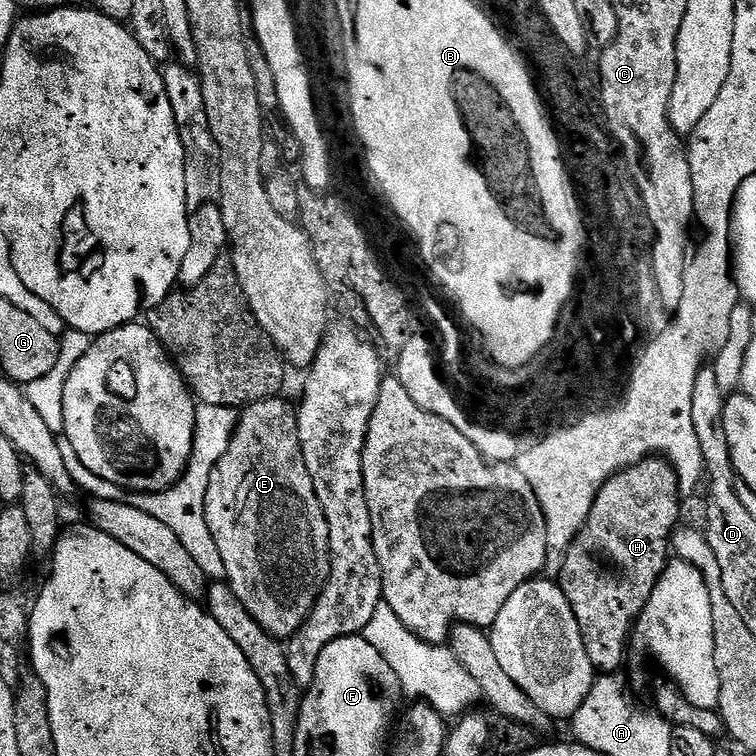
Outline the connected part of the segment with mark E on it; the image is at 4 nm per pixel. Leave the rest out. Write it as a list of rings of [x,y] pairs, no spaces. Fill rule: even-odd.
[[[273,398],[254,402],[239,413],[236,421],[236,429],[230,438],[230,446],[226,446],[226,454],[214,466],[214,474],[210,474],[210,486],[206,486],[206,510],[204,511],[206,526],[214,538],[214,546],[222,553],[222,566],[226,566],[226,583],[232,589],[234,595],[242,602],[248,613],[258,622],[262,630],[268,635],[277,638],[291,638],[300,631],[306,618],[312,612],[316,599],[320,597],[320,591],[324,588],[324,581],[328,578],[328,527],[322,506],[318,502],[318,494],[314,494],[314,482],[310,482],[310,470],[306,470],[306,462],[302,458],[302,446],[298,438],[298,426],[296,425],[296,412],[284,401],[284,398]]]

